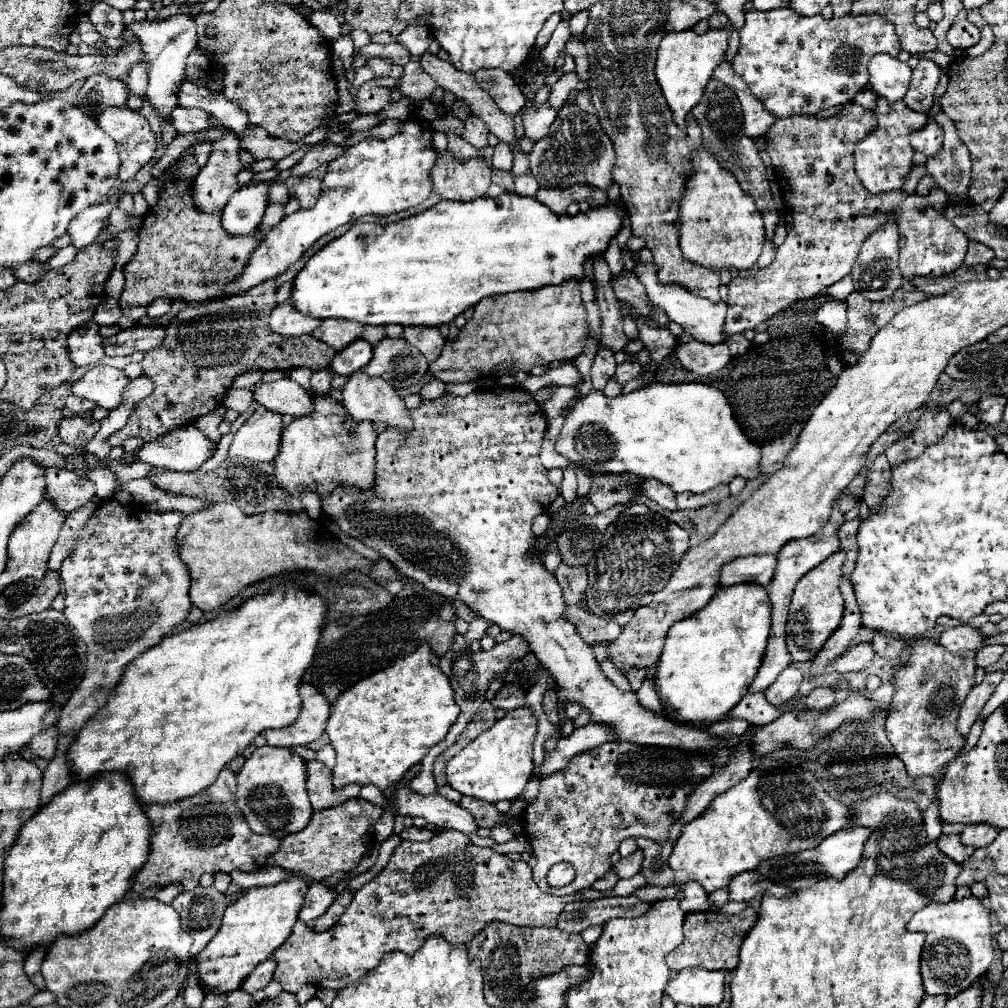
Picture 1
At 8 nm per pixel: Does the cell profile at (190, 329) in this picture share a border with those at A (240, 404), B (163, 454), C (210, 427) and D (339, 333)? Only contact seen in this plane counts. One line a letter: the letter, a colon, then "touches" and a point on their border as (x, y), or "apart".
A: touches (225, 394)
B: touches (168, 431)
C: touches (207, 412)
D: touches (323, 342)

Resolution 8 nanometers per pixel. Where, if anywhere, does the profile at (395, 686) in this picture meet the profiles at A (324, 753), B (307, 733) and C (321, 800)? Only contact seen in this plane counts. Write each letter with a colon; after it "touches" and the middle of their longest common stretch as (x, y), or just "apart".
A: touches (335, 754)
B: touches (327, 718)
C: touches (341, 786)

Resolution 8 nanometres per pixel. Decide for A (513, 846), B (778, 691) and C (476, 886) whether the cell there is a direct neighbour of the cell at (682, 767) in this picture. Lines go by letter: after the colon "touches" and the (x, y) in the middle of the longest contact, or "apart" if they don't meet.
A: touches (530, 843)
B: apart
C: touches (546, 891)

